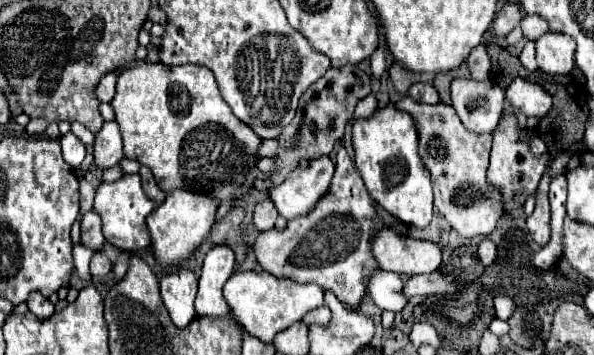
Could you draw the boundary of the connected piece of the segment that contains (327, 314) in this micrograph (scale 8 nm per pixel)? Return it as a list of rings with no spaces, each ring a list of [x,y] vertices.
[[[321,306],[319,310],[315,310],[315,312],[311,312],[311,314],[307,314],[307,318],[303,318],[303,322],[311,328],[311,326],[329,326],[329,322],[331,322],[331,310],[329,310],[329,306]]]

